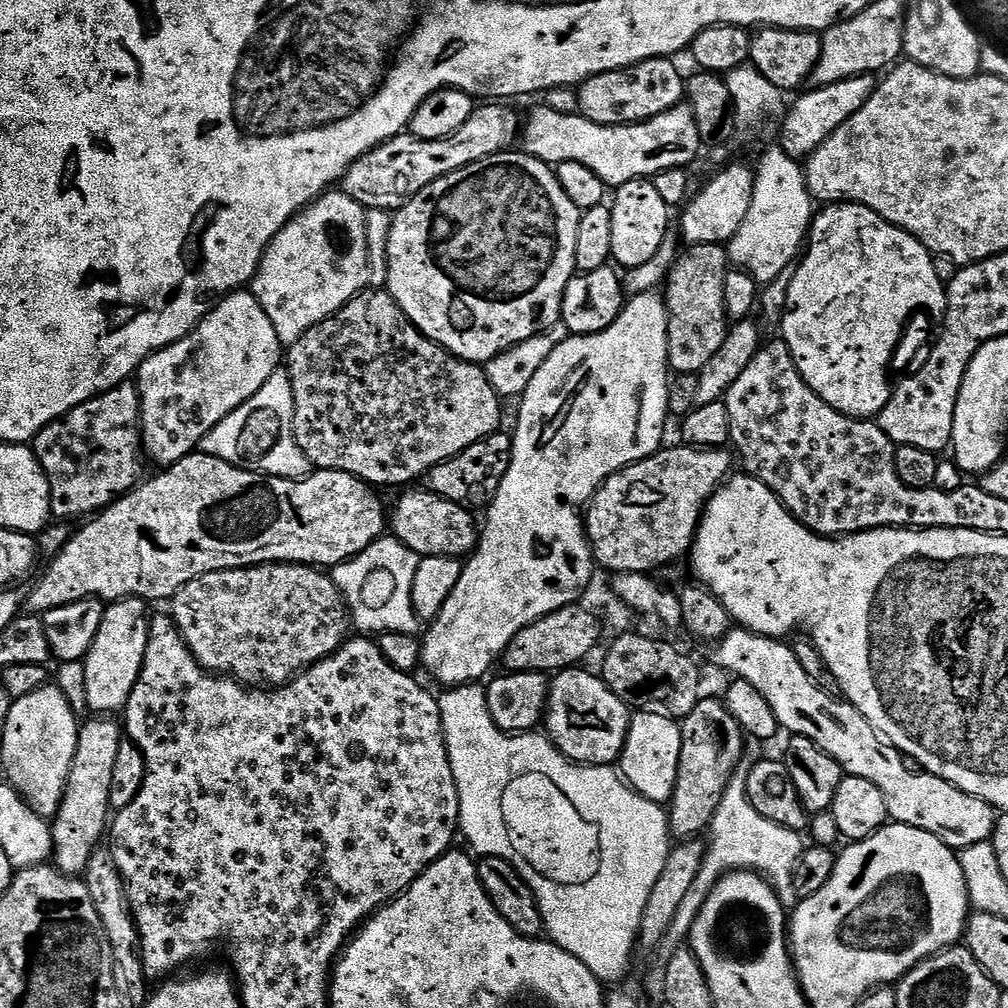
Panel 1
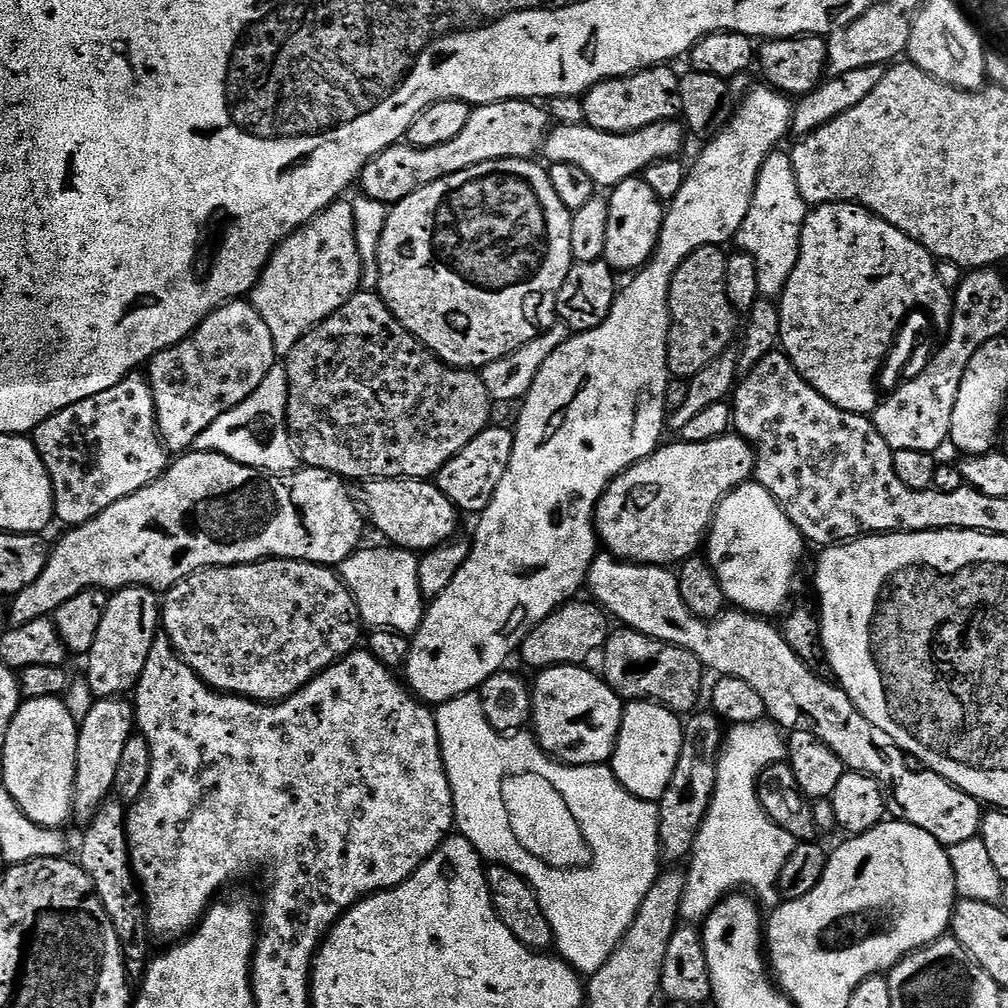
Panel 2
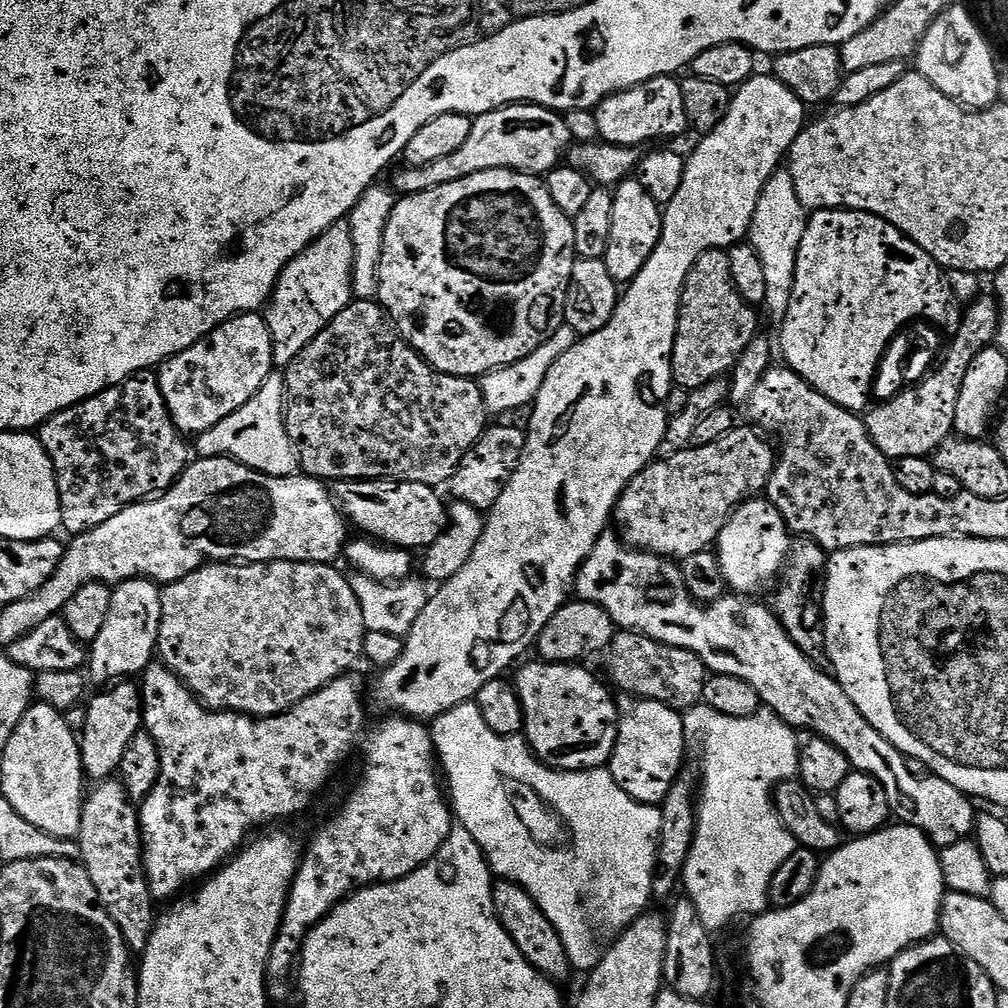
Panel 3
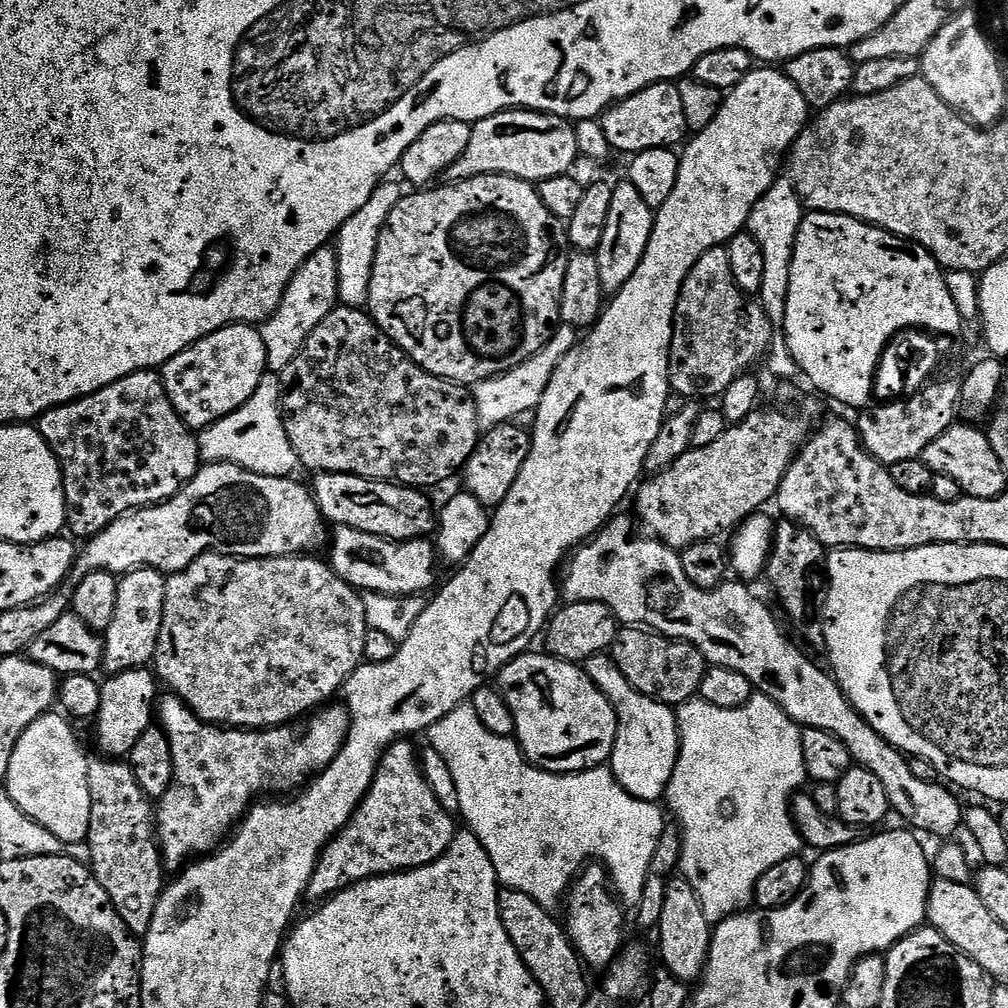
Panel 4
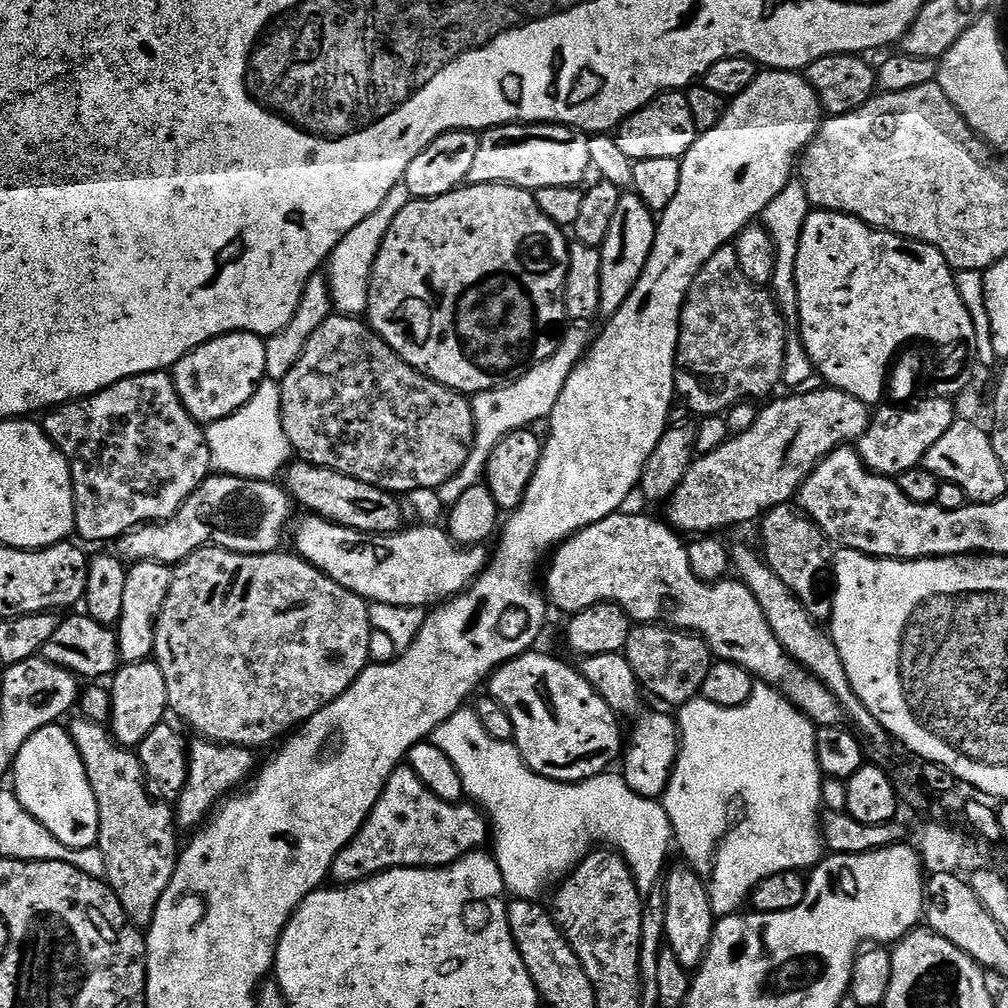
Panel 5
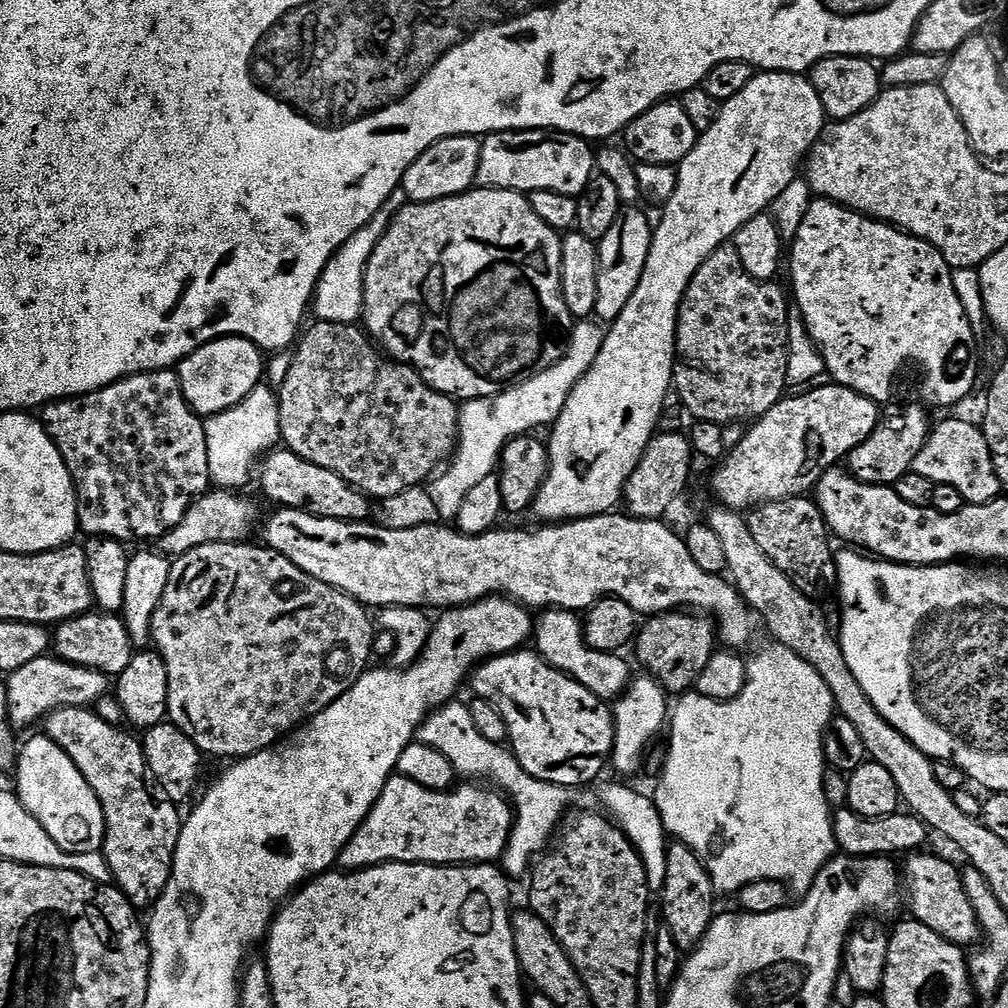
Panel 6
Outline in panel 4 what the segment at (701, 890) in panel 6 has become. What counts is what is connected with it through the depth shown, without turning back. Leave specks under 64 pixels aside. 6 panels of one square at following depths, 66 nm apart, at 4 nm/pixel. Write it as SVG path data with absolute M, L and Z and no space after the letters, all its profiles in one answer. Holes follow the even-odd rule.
M683 878L672 880L670 886L666 886L666 906L662 906L658 929L663 971L687 985L699 981L708 964L713 931L714 925L706 918L706 914L702 914L702 902L698 902L698 894L694 894L690 882Z

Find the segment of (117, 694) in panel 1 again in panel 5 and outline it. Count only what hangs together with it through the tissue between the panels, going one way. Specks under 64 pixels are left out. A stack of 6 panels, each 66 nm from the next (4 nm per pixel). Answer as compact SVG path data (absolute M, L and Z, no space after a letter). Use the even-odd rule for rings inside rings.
M142 560L133 563L126 574L126 591L122 597L122 616L114 631L120 659L124 664L137 664L139 660L149 659L156 651L156 623L166 594L170 590L174 572L167 564L153 560Z

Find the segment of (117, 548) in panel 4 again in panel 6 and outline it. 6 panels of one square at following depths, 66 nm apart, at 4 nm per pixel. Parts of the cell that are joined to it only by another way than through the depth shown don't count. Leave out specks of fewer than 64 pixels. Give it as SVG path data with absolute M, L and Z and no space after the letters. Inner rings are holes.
M209 490L186 510L182 522L174 526L158 541L158 548L163 555L175 558L194 550L203 544L238 544L249 539L256 528L256 519L260 512L256 504L232 490Z

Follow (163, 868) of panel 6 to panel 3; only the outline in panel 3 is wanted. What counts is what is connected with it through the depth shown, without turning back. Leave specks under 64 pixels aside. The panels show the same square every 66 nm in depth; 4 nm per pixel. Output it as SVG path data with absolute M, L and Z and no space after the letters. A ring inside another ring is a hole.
M109 778L97 783L87 793L84 820L80 823L79 859L88 871L100 903L107 907L118 930L122 930L128 951L143 954L148 948L158 919L148 875L144 869L144 840L140 837L140 814L137 805L119 779Z

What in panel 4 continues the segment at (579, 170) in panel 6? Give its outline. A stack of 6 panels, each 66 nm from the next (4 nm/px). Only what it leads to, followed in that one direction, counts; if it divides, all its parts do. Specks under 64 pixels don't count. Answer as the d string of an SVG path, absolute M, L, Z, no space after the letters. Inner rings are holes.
M527 110L499 112L472 124L470 146L466 146L466 154L448 168L446 176L452 182L479 176L513 176L539 182L569 175L579 156L575 127L561 116Z

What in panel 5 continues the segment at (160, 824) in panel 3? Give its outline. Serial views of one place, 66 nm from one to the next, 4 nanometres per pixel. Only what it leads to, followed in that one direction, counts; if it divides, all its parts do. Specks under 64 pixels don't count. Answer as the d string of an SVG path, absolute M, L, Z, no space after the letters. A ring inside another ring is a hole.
M199 738L191 741L188 750L188 777L180 799L174 804L174 820L184 828L195 829L207 821L210 813L227 797L235 793L257 771L253 749L233 744L214 744Z

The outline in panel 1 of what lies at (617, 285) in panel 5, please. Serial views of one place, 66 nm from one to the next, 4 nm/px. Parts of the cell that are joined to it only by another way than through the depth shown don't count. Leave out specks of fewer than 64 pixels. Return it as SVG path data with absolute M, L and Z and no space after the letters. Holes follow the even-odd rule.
M648 178L626 182L615 189L614 195L616 195L616 201L611 201L610 204L613 220L611 259L621 269L629 270L649 262L650 258L658 252L663 238L670 229L670 223L668 223L670 209L666 202L662 202L655 183Z

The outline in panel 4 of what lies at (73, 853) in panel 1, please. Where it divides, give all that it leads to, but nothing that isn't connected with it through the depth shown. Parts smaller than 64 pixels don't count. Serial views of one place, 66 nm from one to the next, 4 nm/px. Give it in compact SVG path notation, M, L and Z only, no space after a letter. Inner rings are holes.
M147 667L131 668L107 677L100 685L100 705L94 721L94 737L105 757L127 758L138 738L154 724L154 709L158 704L158 680Z

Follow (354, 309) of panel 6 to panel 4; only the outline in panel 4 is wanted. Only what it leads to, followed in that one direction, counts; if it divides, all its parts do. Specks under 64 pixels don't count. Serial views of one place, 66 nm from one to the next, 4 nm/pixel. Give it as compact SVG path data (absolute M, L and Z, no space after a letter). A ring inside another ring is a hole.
M380 183L374 190L374 194L370 194L366 206L362 206L362 210L358 210L358 214L350 214L350 218L346 218L346 222L334 237L334 247L338 258L339 303L343 307L363 309L368 303L370 278L374 270L378 238L387 229L390 214L394 210L394 206L398 206L402 195L402 189L398 185L388 183Z

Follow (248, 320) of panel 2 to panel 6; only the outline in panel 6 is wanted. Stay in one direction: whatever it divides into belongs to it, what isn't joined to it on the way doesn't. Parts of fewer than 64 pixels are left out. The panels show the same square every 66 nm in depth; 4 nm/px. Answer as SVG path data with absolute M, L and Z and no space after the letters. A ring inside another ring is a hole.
M223 336L191 352L178 365L182 394L201 418L238 406L254 389L261 387L266 360L261 349L243 336ZM261 356L261 357L260 357Z

